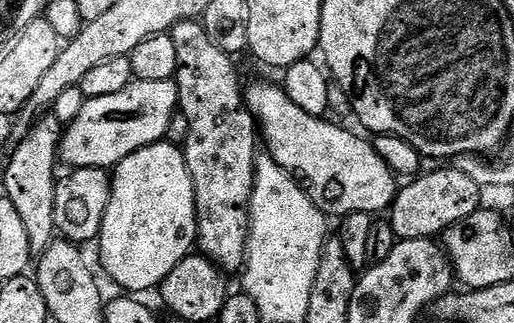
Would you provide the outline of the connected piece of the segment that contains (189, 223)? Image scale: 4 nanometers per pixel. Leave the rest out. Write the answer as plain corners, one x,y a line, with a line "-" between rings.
166,140
154,142
152,146
141,148
137,152
133,152
114,167
113,177
111,180
111,203
105,212
105,220
103,227
97,239
97,247
99,246
99,258
103,261
103,266
107,269
107,274
119,286
124,286
124,291
139,292
135,290
151,290
158,287
165,280
165,276
169,276
169,272
173,272
173,268
177,268
177,264
181,264
181,260
192,253
193,247
196,245
197,235
195,233
195,193
193,192
193,180
189,176
189,168
183,159
183,151
178,145
172,144

